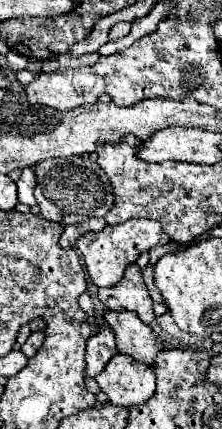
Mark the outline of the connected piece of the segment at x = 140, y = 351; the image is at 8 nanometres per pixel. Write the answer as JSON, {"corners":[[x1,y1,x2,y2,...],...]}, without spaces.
{"corners":[[106,311,104,321,116,333,118,353,130,355,146,367,156,367,158,353,164,351,164,341,160,335,130,311]]}

